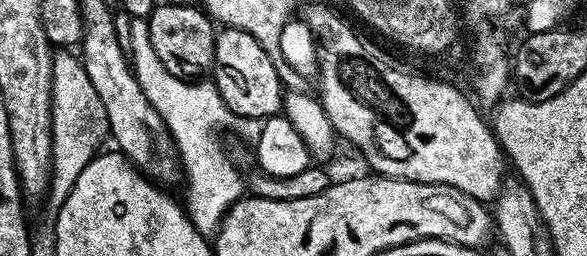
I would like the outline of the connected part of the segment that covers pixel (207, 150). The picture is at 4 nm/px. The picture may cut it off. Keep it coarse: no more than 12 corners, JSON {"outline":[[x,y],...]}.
{"outline":[[148,21],[128,57],[174,137],[184,209],[208,240],[244,194],[218,130],[257,140],[210,80],[172,76]]}

